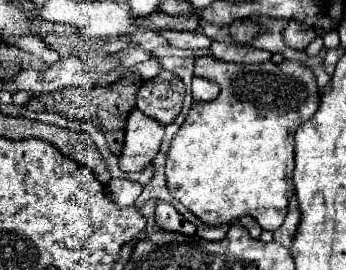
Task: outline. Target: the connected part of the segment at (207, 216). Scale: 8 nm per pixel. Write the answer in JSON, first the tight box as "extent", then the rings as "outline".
{"extent":[165,57,319,231],"outline":[[[199,57],[195,61],[195,75],[203,75],[221,85],[215,101],[193,101],[195,113],[187,113],[183,127],[177,131],[169,161],[165,165],[167,187],[171,195],[181,201],[205,225],[231,223],[243,215],[251,215],[267,231],[277,231],[287,215],[293,189],[295,149],[293,135],[297,127],[311,119],[319,107],[319,89],[311,67],[301,61],[283,61],[275,65],[265,63],[225,63],[213,57]]]}

